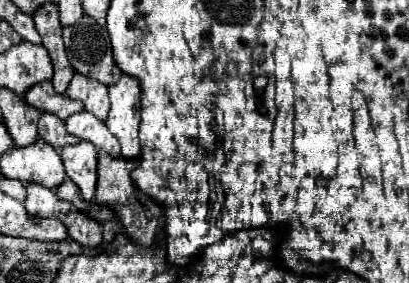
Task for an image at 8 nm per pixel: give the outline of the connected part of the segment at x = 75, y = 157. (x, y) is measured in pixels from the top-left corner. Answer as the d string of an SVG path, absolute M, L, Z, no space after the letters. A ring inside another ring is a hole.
M79 142L65 146L61 150L61 160L65 164L67 176L79 186L85 200L95 194L95 174L97 174L97 148L91 142Z

